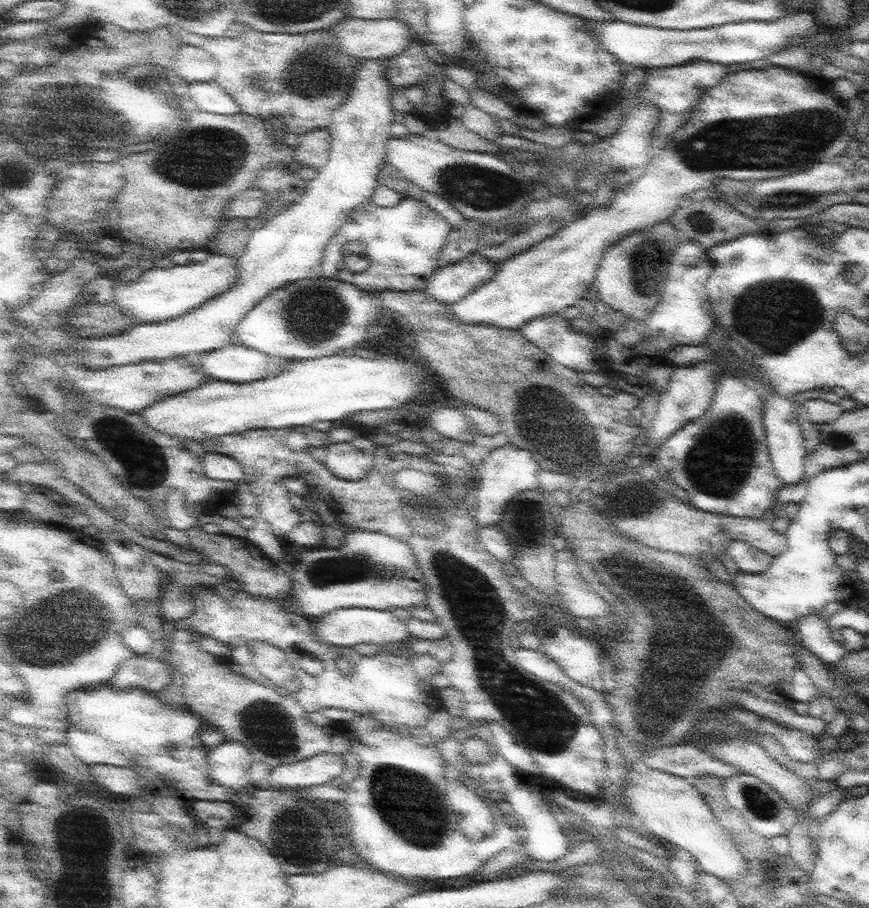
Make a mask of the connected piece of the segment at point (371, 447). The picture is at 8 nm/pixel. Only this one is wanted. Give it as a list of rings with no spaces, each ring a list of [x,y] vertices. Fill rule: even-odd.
[[[366,436],[342,444],[327,443],[327,448],[324,460],[326,473],[348,481],[364,478],[372,470],[379,451],[376,442]]]

